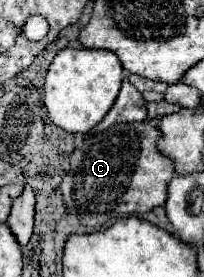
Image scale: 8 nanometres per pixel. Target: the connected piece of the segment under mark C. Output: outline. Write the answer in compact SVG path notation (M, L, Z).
M120 123L106 131L94 135L72 135L72 153L70 167L60 183L60 193L64 199L66 211L72 215L72 223L80 223L84 233L94 233L110 227L118 217L130 213L148 213L166 201L168 181L174 177L174 165L160 151L156 151L158 131L150 123Z

